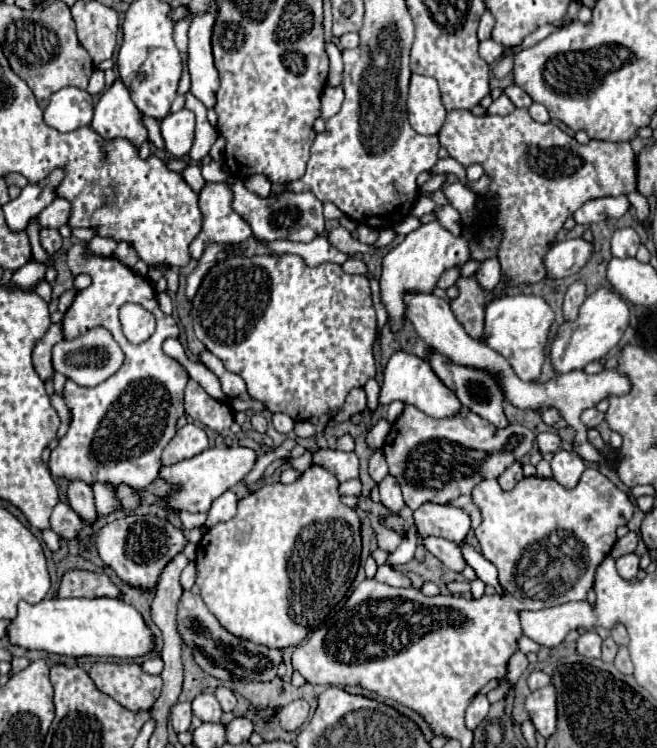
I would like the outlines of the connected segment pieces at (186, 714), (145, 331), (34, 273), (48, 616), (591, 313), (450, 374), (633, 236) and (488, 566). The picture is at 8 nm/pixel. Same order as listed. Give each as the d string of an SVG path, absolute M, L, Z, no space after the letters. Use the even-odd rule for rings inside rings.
M177 702L171 706L171 726L175 732L189 730L191 724L191 702Z
M126 303L119 308L119 320L125 336L133 342L145 342L155 331L154 316L139 304Z
M35 260L27 262L23 268L19 268L13 278L11 278L11 286L17 286L17 288L29 288L29 286L35 286L43 280L43 274L45 274L47 266L45 264L39 264Z
M51 598L39 604L19 604L19 614L7 630L9 640L27 650L63 656L105 656L137 660L155 650L155 636L143 616L117 598Z
M601 288L595 294L587 296L587 300L579 308L577 320L565 320L557 328L557 334L549 348L553 370L557 374L567 374L571 370L583 370L587 364L603 358L613 346L619 344L625 328L629 326L629 316L629 304L609 288Z
M431 352L429 364L433 372L439 376L439 380L457 394L463 408L479 414L481 418L489 420L497 428L507 426L507 418L503 414L505 396L501 396L501 386L497 384L497 380L493 380L493 376L489 376L489 372L473 372L473 368L457 368L457 364L449 364L449 360L445 360L445 356L437 356L437 352Z
M619 228L611 238L611 252L615 258L631 258L641 246L639 234L633 228Z
M467 542L461 544L461 550L463 550L463 556L465 556L467 564L477 572L477 576L479 576L485 584L493 586L499 596L503 596L503 588L501 588L501 584L499 584L499 580L497 580L497 568L495 568L487 558L483 558L483 554L479 554L473 546L469 546Z

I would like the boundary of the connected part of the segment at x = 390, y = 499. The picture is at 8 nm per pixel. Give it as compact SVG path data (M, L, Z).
M385 476L385 480L379 484L379 494L383 506L391 514L399 514L403 510L405 502L401 498L401 488L397 488L397 480L393 480L393 476Z

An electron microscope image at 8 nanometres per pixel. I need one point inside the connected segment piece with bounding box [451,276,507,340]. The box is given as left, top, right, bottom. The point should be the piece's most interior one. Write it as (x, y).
(469, 307)

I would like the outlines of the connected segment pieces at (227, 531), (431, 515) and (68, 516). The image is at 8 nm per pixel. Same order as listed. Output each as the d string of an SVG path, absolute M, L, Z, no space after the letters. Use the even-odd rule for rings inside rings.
M313 464L293 484L281 484L281 482L277 482L277 484L267 484L267 486L263 486L257 492L251 492L247 498L239 500L239 512L237 512L237 516L233 520L221 522L221 524L209 528L203 534L203 538L201 538L199 546L197 546L197 560L195 560L195 564L197 564L197 586L201 588L201 598L207 604L207 608L213 612L213 616L217 616L217 620L233 636L243 638L243 640L251 640L255 644L265 644L269 648L279 648L279 650L283 650L287 646L297 646L345 598L347 590L351 588L351 584L353 584L353 580L357 576L359 560L361 560L361 548L363 546L361 546L361 520L359 520L359 516L357 516L357 512L353 508L349 508L349 506L345 506L341 502L341 494L339 494L337 488L339 488L337 476L331 470ZM289 558L291 558L291 566L293 566L291 568L291 572L293 572L291 580L289 580L289 570L287 570Z
M423 504L415 514L413 514L415 526L419 528L419 536L437 536L445 538L453 544L461 544L471 528L469 516L461 512L459 508L447 506L447 504Z
M59 502L59 504L53 508L53 514L51 514L51 530L53 530L55 534L59 534L61 538L65 538L65 540L77 538L83 524L85 524L85 520L81 520L81 518L73 512L73 508L69 508L69 504Z

